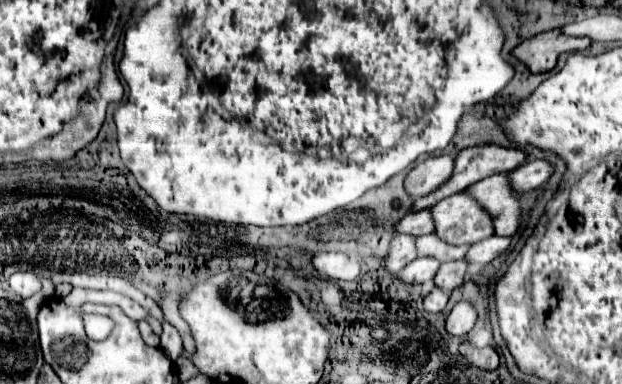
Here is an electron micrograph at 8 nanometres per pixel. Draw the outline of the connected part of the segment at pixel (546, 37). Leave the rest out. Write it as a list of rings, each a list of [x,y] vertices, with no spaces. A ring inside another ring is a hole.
[[[549,30],[521,42],[511,50],[511,54],[519,62],[523,62],[531,74],[541,74],[555,68],[559,54],[585,50],[589,46],[591,46],[589,38],[565,36],[561,34],[561,30]]]

